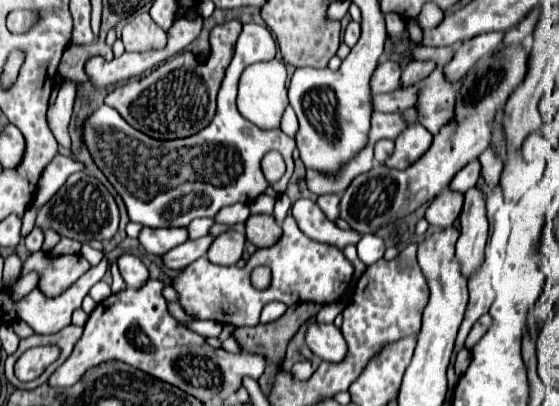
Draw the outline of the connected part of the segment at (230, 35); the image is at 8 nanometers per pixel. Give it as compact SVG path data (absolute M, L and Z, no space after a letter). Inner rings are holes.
M229 20L215 26L209 36L211 54L205 60L197 60L191 52L181 52L147 76L117 86L105 98L105 104L115 108L131 126L153 138L173 140L199 132L211 122L215 114L215 96L225 68L233 58L235 42L241 34L241 28L243 24L239 20Z

